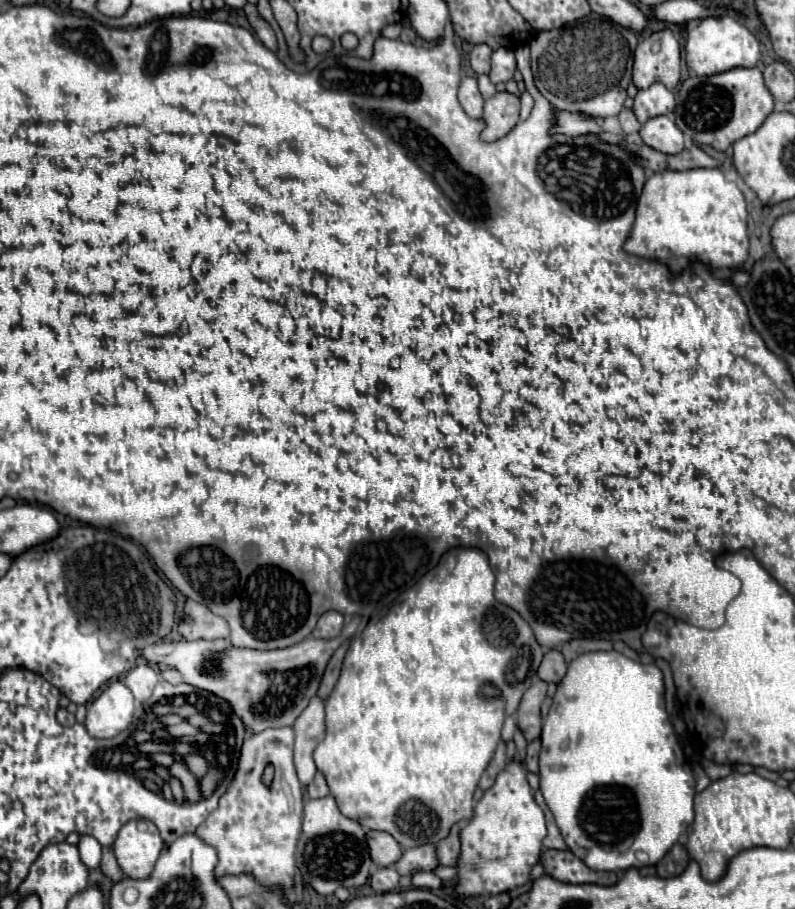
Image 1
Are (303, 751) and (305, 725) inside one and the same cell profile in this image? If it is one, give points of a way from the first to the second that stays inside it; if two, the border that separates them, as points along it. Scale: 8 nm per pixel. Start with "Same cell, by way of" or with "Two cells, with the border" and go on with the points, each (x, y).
Same cell, by way of (301, 738)

